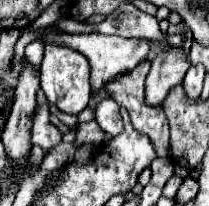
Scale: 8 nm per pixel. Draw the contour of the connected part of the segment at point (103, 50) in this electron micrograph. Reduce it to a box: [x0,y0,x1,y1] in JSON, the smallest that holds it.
[43,34,151,90]

